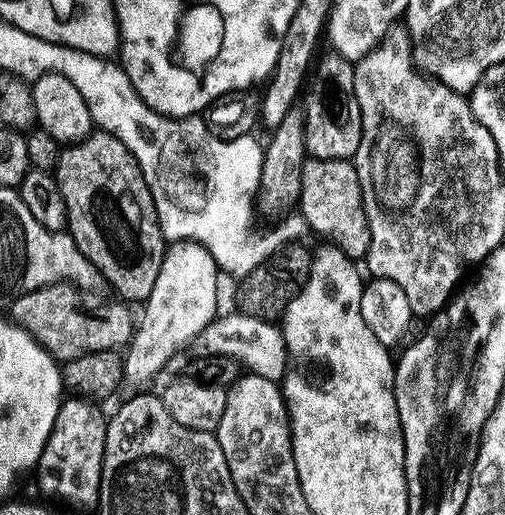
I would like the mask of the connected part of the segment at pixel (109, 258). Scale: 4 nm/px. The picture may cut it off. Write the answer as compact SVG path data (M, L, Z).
M102 130L92 131L91 135L87 136L79 143L64 147L59 154L59 161L53 173L55 180L59 184L61 196L65 198L67 206L67 228L69 234L73 238L73 242L81 250L81 254L85 258L89 258L89 262L94 266L98 272L103 275L104 281L116 292L116 297L122 298L124 301L132 302L131 300L139 300L139 302L146 302L153 292L153 286L156 285L157 276L161 273L165 239L162 234L162 228L159 225L158 212L154 206L154 198L152 194L152 185L145 182L145 174L141 170L141 166L137 162L137 158L125 146L125 142L121 142L113 134L104 132Z

